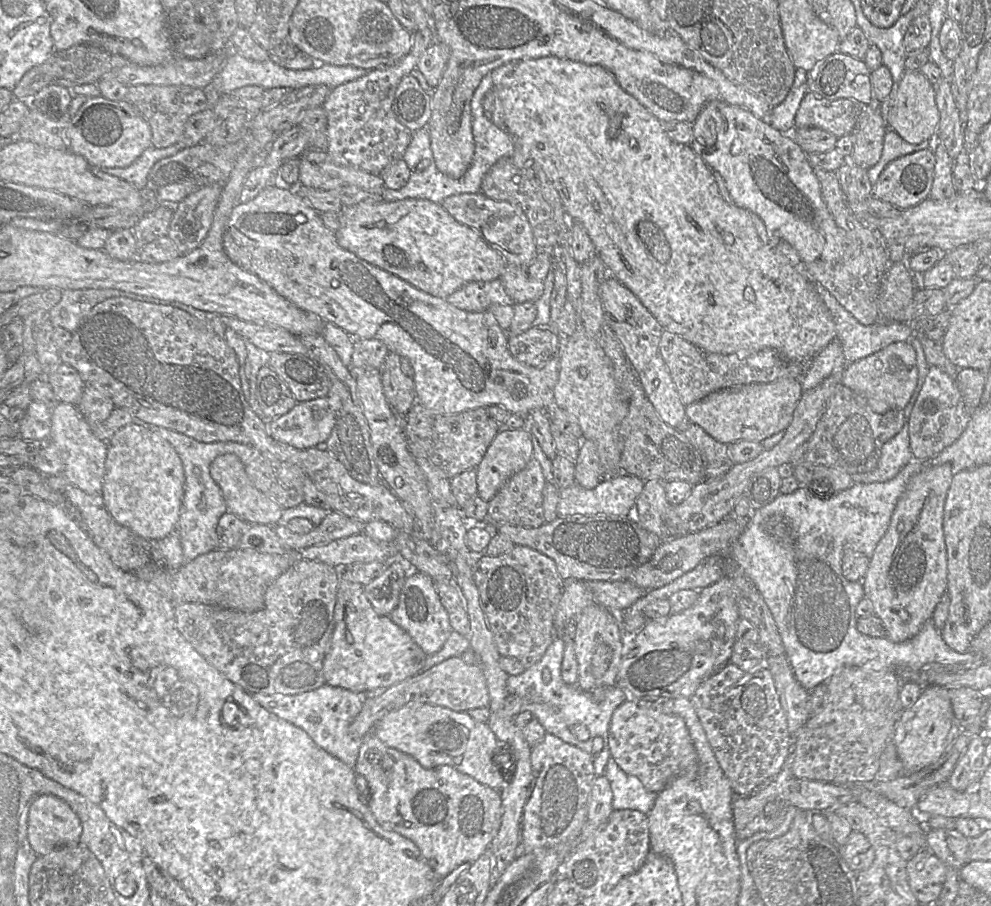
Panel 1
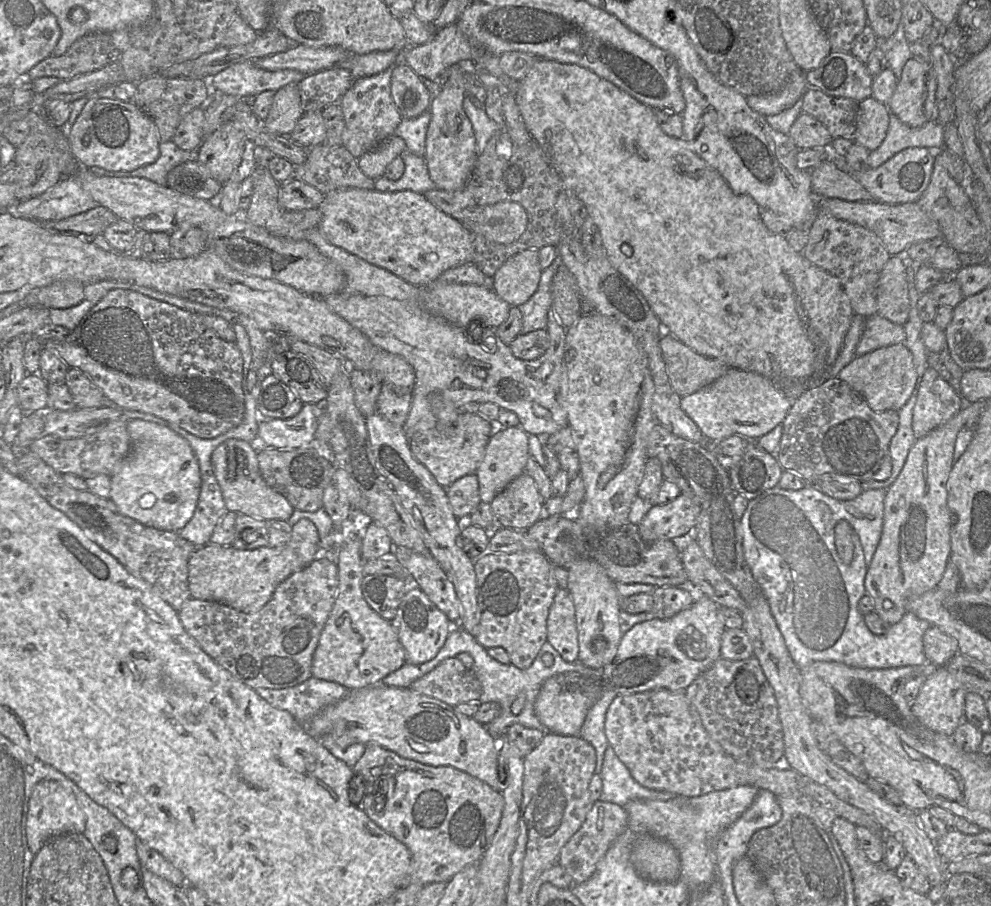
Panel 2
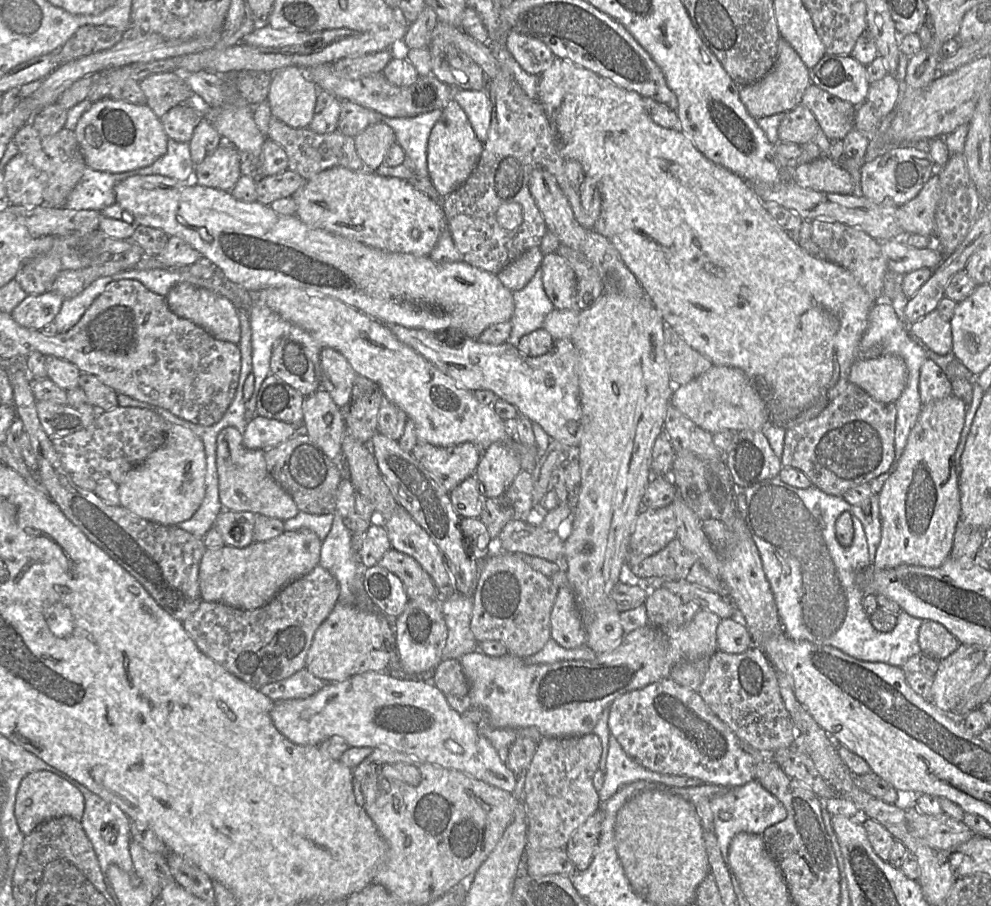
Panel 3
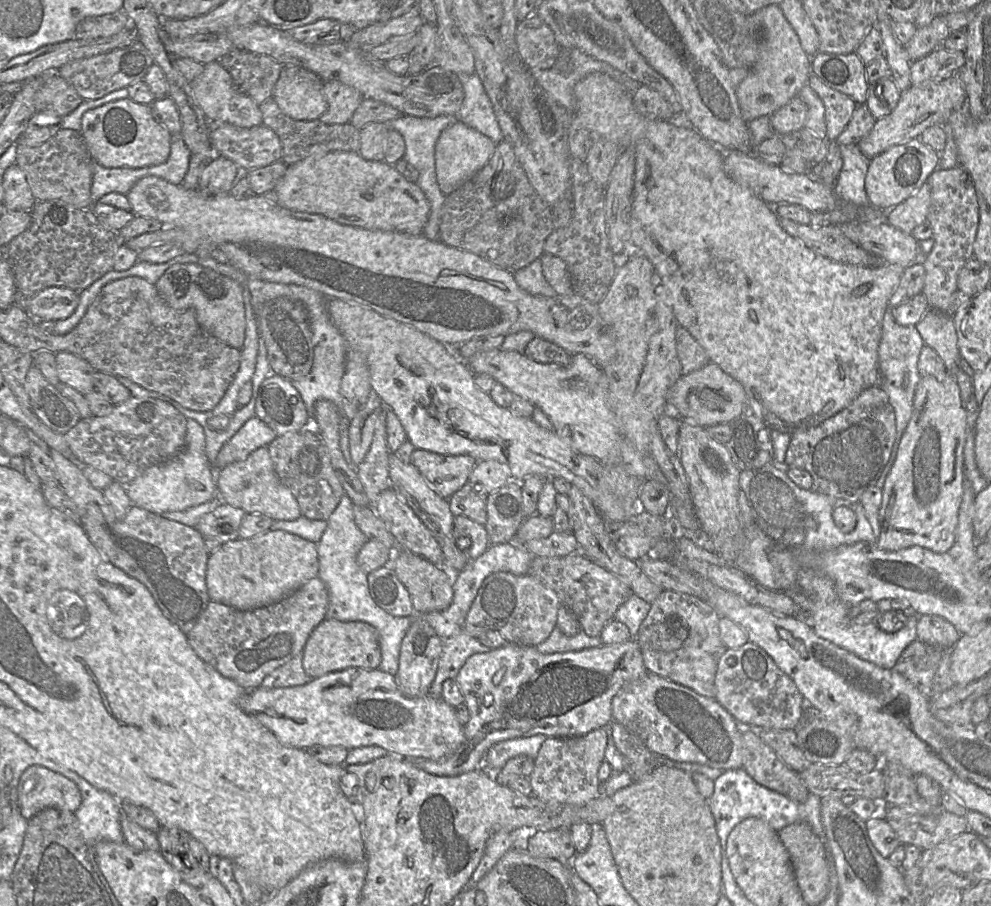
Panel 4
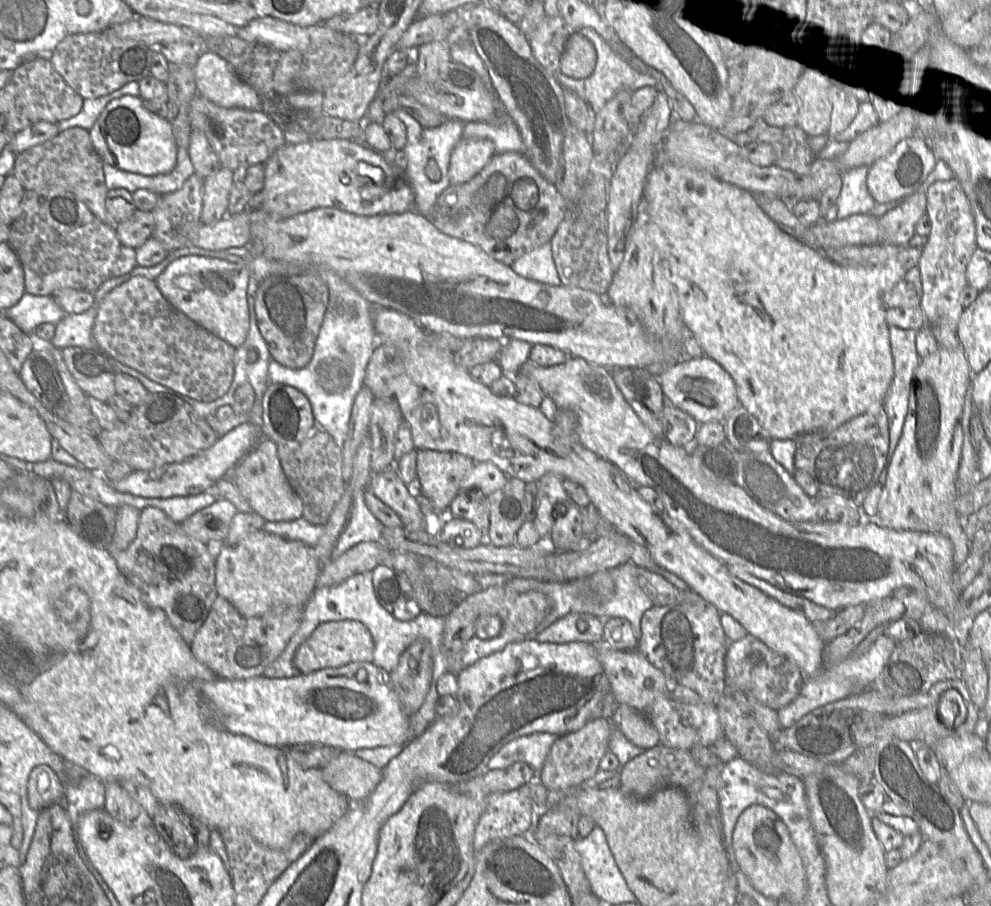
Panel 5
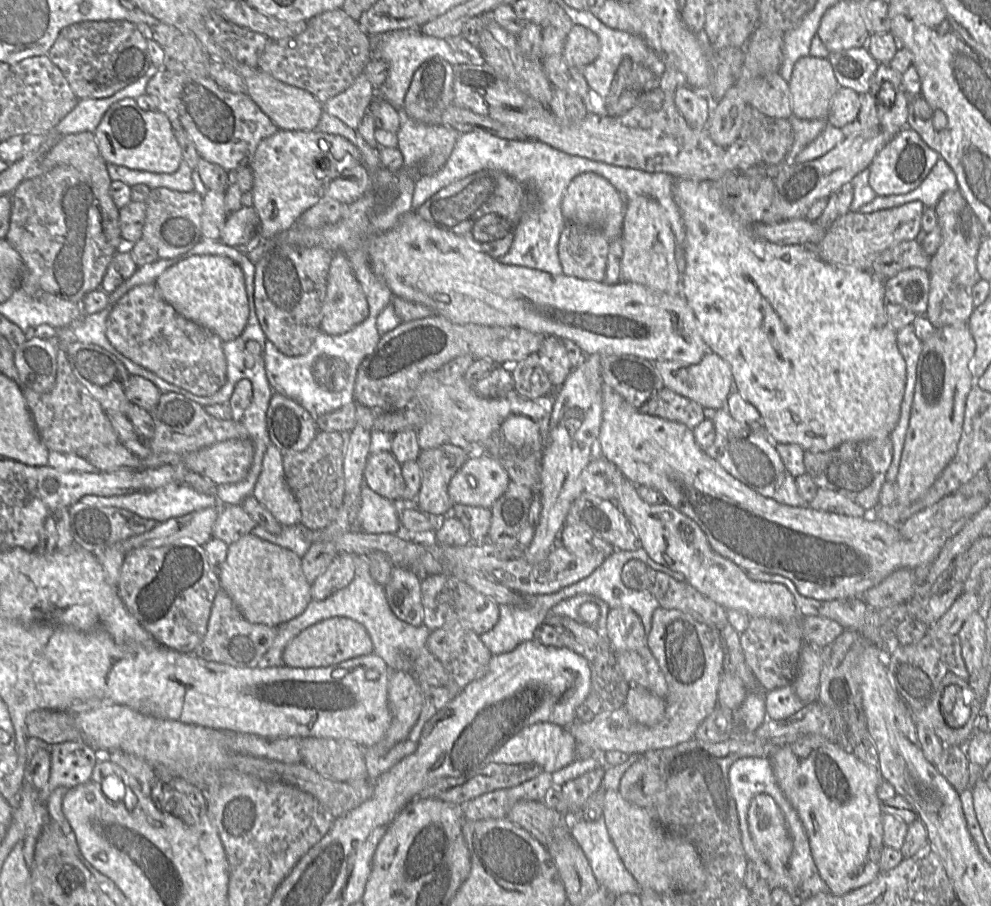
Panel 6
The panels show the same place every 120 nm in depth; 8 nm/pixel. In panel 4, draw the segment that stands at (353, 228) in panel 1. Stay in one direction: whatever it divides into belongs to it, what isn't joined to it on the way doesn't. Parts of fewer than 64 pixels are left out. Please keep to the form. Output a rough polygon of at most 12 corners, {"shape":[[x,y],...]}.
{"shape":[[384,160],[288,166],[282,208],[421,235],[429,201]]}

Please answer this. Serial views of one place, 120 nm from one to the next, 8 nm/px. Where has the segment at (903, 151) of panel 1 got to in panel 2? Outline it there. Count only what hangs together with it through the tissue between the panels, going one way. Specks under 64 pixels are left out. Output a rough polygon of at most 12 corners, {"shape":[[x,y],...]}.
{"shape":[[890,113],[886,136],[869,152],[877,168],[906,148],[940,150],[943,125],[911,127]]}

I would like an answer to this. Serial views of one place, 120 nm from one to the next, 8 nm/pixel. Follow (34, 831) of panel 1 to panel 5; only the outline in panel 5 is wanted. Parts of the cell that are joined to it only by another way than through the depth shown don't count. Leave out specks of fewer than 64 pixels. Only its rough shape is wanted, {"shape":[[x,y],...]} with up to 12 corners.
{"shape":[[50,767],[30,771],[27,799],[35,811],[65,799]]}

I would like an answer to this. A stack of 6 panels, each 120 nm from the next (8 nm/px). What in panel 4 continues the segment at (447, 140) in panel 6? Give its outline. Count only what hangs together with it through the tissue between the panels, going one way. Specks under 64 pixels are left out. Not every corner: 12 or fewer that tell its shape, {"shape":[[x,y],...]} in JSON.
{"shape":[[402,115],[389,122],[405,142],[404,159],[430,204],[423,229],[439,240],[445,195],[437,183],[435,145],[453,115]]}

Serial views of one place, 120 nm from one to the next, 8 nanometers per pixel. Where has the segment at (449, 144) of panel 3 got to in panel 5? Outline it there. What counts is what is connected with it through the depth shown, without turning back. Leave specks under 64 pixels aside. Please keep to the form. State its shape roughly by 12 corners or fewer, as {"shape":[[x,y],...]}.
{"shape":[[462,137],[450,184],[471,180],[495,154],[487,139]]}

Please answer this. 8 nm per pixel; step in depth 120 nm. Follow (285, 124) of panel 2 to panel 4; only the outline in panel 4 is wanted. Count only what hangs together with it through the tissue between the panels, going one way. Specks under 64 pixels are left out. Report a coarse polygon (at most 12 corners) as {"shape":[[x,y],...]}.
{"shape":[[283,65],[271,98],[292,119],[327,110],[323,83]]}

